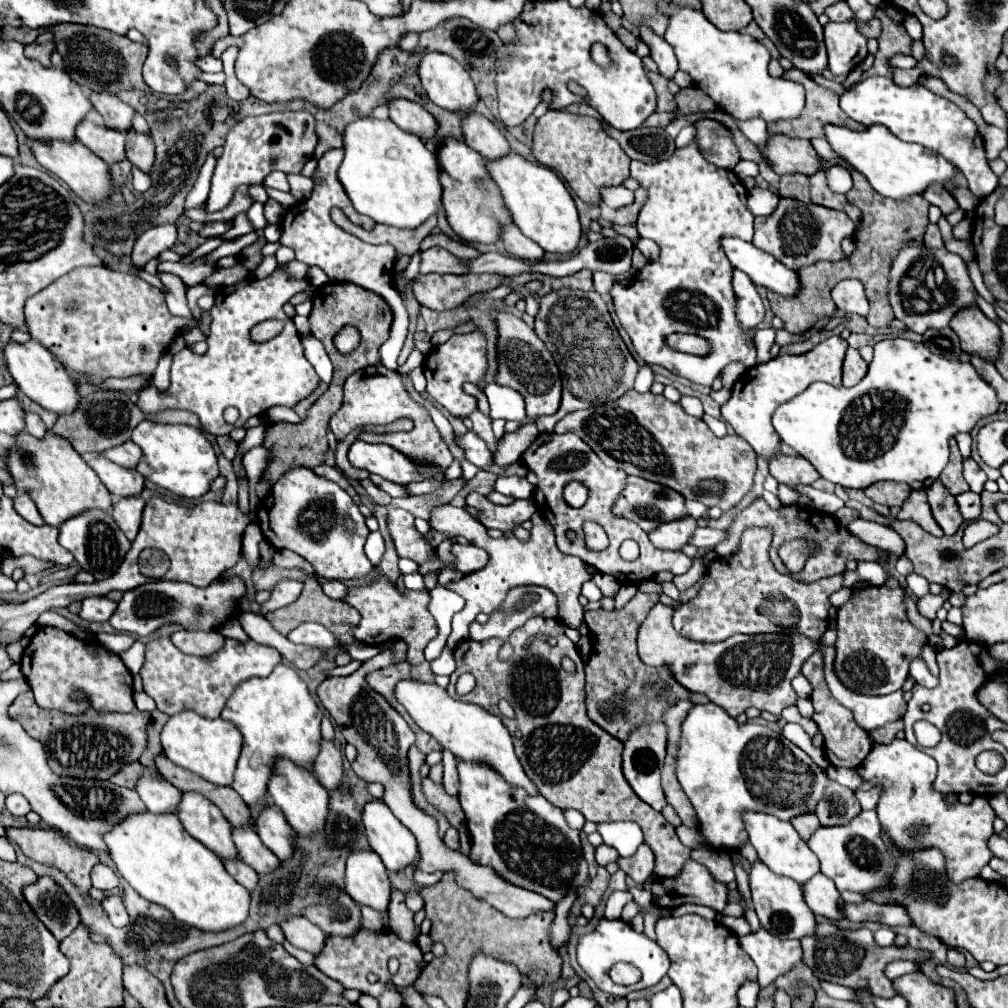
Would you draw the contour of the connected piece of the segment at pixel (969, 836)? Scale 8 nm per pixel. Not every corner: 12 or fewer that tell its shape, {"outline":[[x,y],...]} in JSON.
{"outline":[[874,744],[858,774],[898,848],[940,848],[956,882],[992,860],[996,814],[946,802],[936,760]]}

